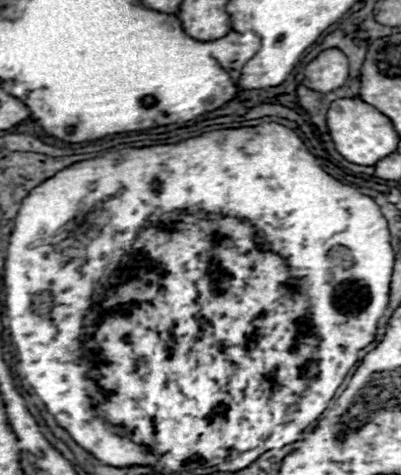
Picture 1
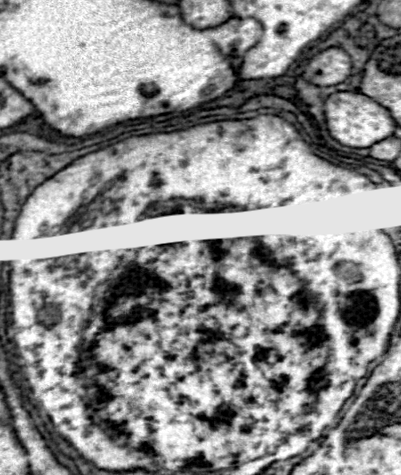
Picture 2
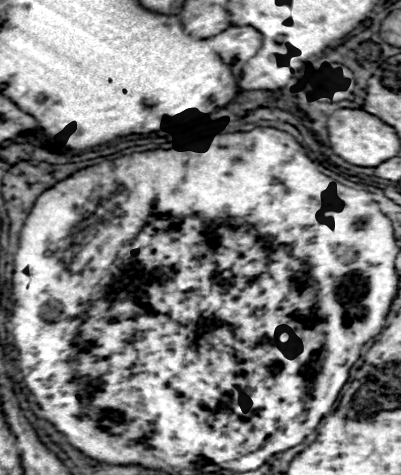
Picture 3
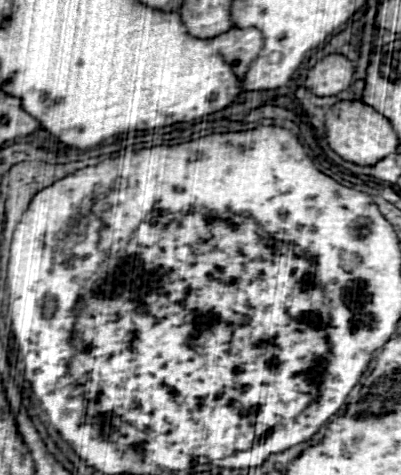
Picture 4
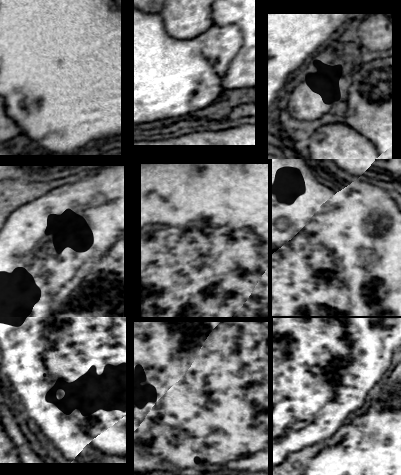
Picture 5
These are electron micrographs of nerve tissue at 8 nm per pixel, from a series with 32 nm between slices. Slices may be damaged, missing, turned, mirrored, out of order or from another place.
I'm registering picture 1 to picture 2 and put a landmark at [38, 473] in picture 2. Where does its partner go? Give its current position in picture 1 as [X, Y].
[31, 459]

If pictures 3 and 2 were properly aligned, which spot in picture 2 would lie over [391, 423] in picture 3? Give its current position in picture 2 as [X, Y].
[399, 437]

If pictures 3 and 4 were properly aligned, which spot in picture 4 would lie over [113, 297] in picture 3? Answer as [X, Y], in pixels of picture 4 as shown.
[109, 294]

